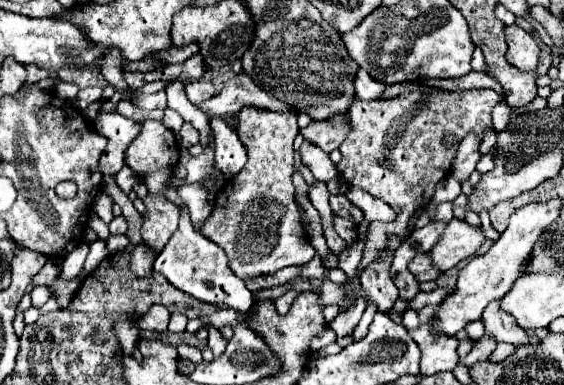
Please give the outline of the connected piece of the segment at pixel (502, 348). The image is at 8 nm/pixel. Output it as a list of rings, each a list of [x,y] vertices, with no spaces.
[[[498,343],[489,359],[493,363],[502,361],[502,359],[506,359],[510,353],[514,353],[514,349],[516,349],[516,347],[514,347],[514,345],[510,345],[510,343]]]

